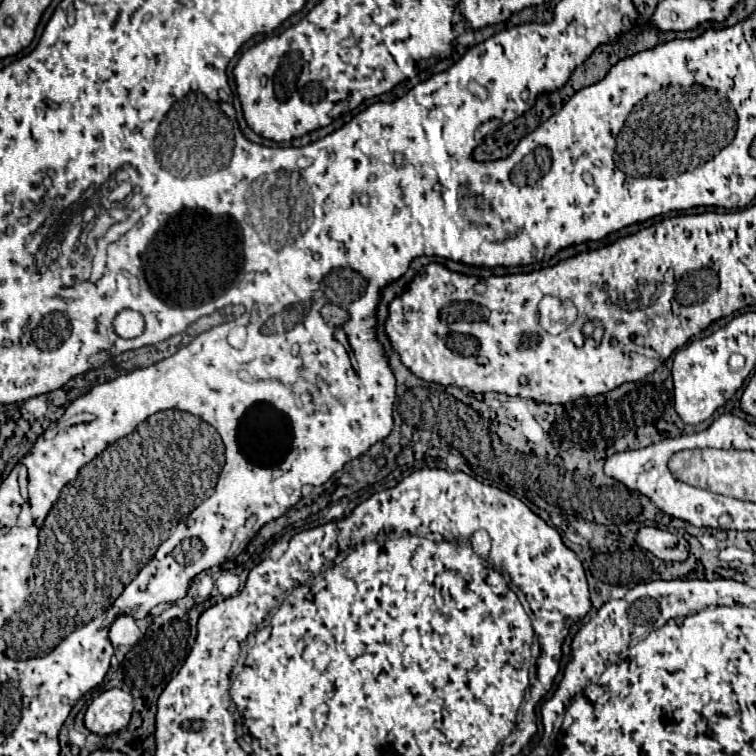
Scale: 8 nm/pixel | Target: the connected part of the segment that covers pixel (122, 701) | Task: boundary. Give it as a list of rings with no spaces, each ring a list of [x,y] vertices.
[[[111,688],[89,704],[85,712],[85,728],[97,736],[109,736],[129,724],[133,712],[133,696],[121,688]]]

